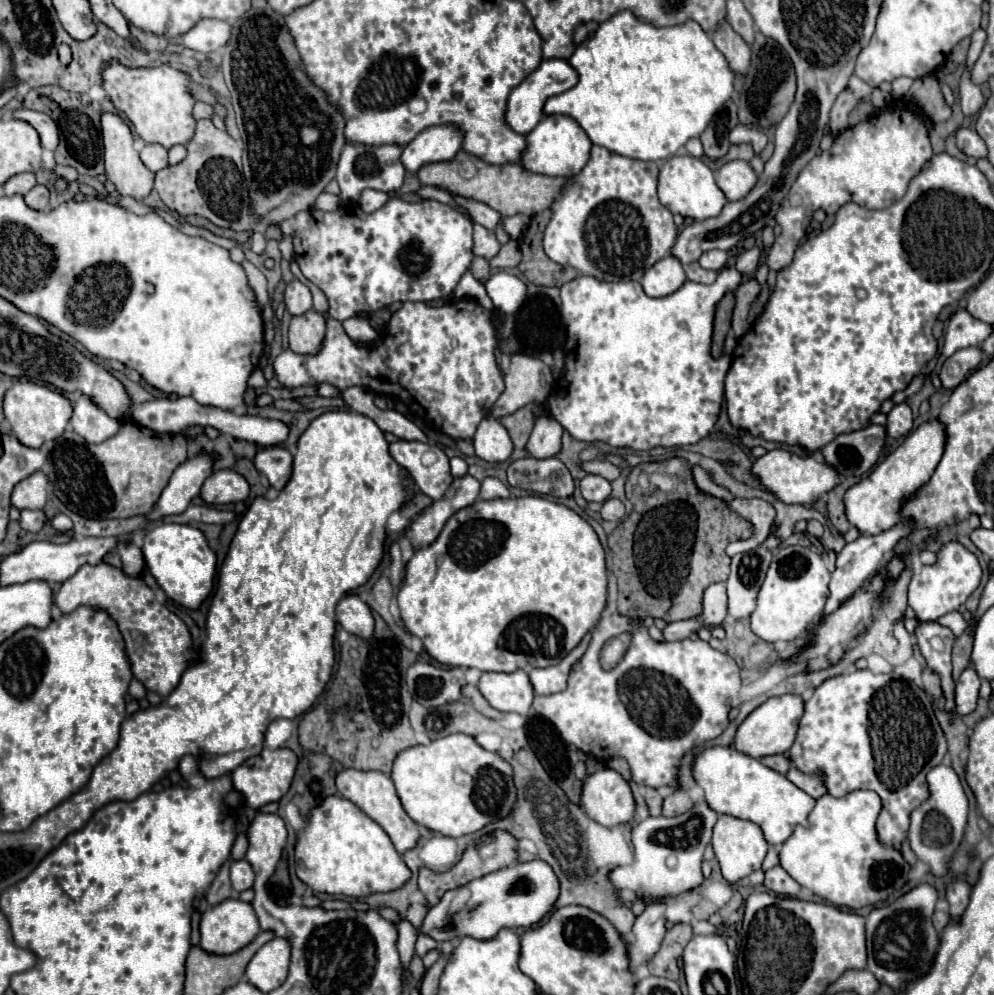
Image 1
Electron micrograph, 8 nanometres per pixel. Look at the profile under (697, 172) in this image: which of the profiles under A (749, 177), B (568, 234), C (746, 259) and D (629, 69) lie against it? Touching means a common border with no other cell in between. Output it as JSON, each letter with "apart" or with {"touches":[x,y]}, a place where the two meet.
{"A":{"touches":[719,187]},"B":{"touches":[657,192]},"C":"apart","D":{"touches":[670,157]}}

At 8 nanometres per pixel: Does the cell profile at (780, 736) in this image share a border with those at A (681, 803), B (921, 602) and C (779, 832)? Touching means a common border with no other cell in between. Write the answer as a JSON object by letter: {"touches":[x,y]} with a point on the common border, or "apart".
{"A":"apart","B":"apart","C":{"touches":[744,753]}}

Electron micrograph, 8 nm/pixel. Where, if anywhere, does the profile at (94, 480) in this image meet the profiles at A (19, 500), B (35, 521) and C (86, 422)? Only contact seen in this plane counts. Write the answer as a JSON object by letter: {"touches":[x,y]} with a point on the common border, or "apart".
{"A":{"touches":[47,477]},"B":"apart","C":{"touches":[91,442]}}

